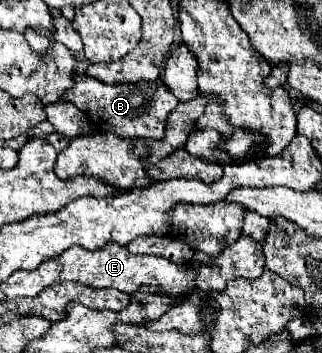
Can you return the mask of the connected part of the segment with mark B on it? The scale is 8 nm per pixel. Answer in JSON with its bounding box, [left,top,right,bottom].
[63,74,177,140]

